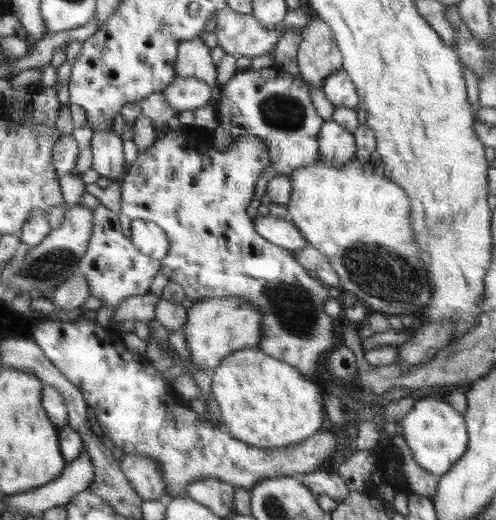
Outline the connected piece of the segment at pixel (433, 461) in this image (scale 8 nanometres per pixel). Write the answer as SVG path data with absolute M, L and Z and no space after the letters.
M427 396L420 399L414 407L396 424L402 429L402 435L414 461L428 473L441 477L461 457L468 448L468 434L464 414L452 408L445 396L438 398Z

